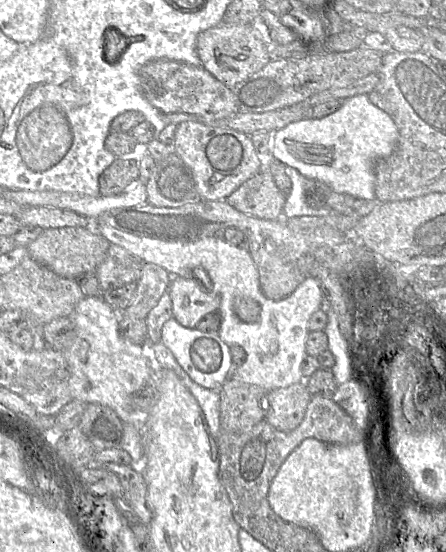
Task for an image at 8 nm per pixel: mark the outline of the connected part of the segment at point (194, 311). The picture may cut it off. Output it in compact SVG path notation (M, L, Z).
M173 276L171 277L168 287L168 292L172 301L172 317L176 319L179 324L190 329L195 328L205 315L218 312L220 306L220 296L212 291L207 291L207 289L199 285L195 279L200 279L200 277L187 279Z

